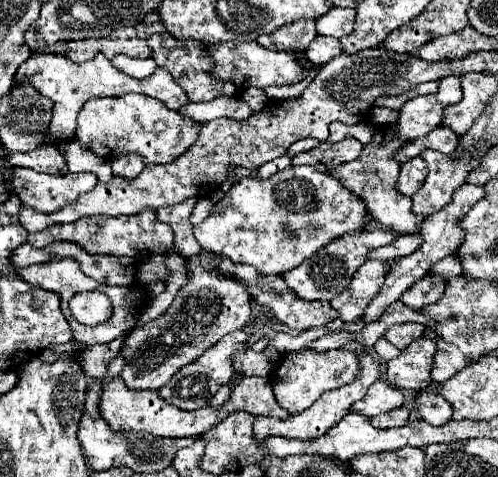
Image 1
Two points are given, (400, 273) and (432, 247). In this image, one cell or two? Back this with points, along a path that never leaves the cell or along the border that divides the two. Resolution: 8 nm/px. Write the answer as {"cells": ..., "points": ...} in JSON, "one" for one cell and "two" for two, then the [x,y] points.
{"cells":"one","points":[[413,259],[422,257]]}

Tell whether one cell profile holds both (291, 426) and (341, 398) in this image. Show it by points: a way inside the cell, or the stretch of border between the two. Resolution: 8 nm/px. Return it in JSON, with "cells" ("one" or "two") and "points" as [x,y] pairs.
{"cells":"one","points":[[319,408]]}

